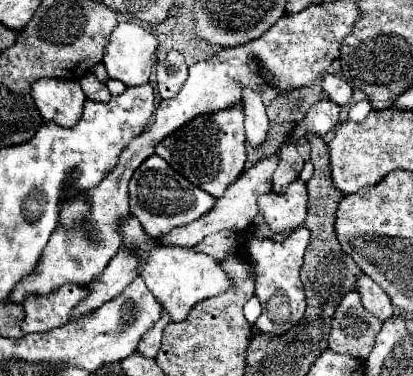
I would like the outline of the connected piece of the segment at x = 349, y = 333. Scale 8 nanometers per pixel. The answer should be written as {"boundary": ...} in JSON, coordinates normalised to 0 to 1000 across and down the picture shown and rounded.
{"boundary":[[[855,771],[835,782],[816,814],[797,926],[816,941],[845,941],[855,952],[889,957],[918,878],[923,856],[879,819],[864,771]]]}

